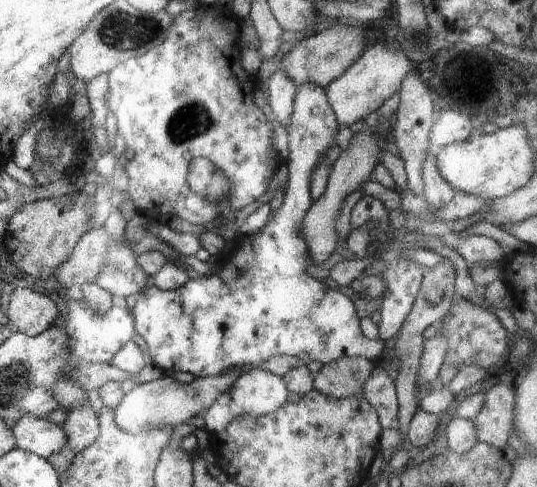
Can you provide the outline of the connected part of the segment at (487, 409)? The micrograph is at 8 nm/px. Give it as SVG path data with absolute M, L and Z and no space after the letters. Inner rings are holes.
M499 383L493 385L484 394L483 408L474 420L477 438L502 450L514 430L514 389Z

